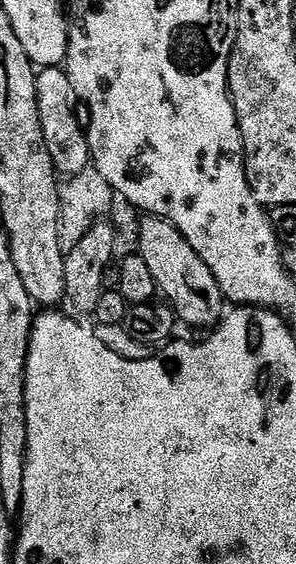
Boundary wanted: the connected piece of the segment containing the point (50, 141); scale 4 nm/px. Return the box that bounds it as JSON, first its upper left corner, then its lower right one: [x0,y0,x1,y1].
[36,68,91,179]

